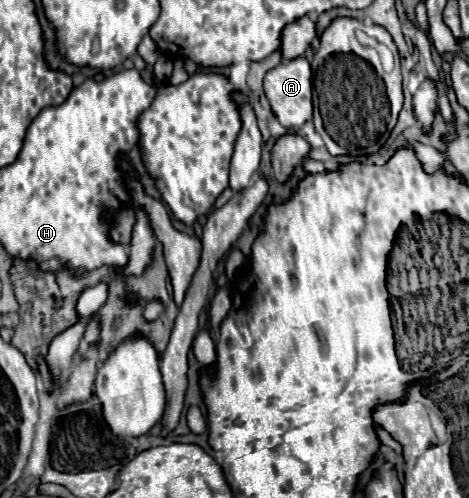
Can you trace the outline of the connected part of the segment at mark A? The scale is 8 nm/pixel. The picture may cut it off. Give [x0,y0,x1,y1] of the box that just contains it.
[264,57,312,129]

